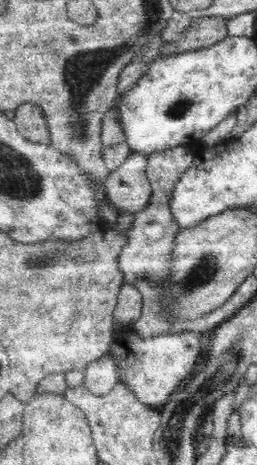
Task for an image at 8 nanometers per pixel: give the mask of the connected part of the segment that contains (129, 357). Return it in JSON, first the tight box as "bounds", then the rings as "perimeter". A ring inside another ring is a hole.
{"bounds":[110,325,201,405],"perimeter":[[[130,325],[114,329],[110,356],[117,365],[118,381],[124,383],[145,405],[163,405],[179,383],[194,373],[201,353],[200,333],[191,331],[143,337]]]}

